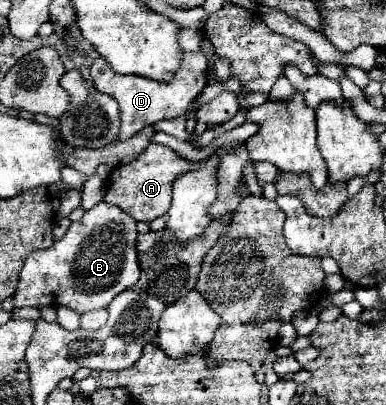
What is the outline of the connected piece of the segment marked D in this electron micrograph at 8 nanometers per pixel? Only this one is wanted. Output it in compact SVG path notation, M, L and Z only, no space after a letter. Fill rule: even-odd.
M202 50L182 52L182 62L180 62L180 68L176 70L176 76L172 76L170 82L158 82L158 80L148 80L144 76L116 74L110 68L110 64L100 56L90 66L90 76L92 76L94 88L98 92L104 92L118 102L120 118L122 118L120 140L124 140L124 138L134 136L144 126L152 126L160 120L174 120L174 118L184 116L188 112L190 104L208 84L208 58Z

